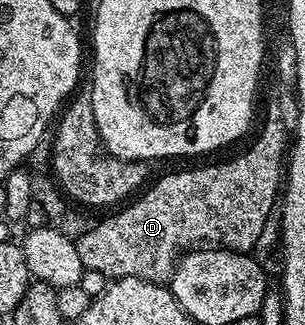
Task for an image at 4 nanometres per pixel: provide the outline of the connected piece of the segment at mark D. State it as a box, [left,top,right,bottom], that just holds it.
[75,107,289,285]

